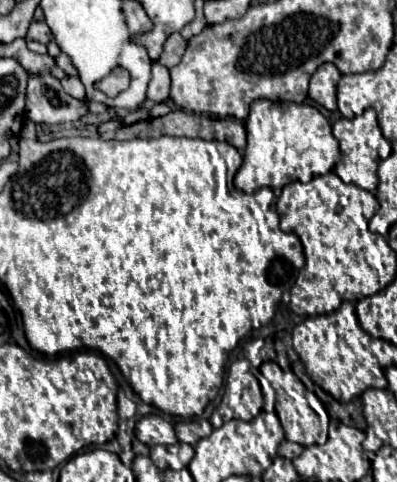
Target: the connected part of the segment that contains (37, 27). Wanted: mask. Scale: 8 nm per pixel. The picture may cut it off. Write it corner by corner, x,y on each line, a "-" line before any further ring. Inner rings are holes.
33,21
31,23
31,27
29,27
29,31
27,31
27,35
25,35
25,39
27,41
39,41
39,43
49,43
49,41
53,41
53,35
51,35
51,29
47,27
47,23
45,21

